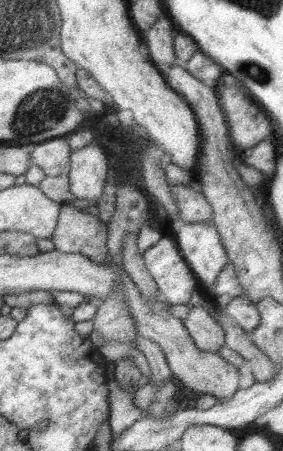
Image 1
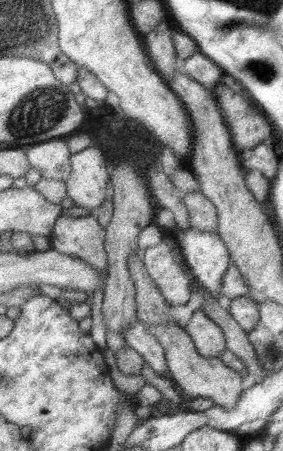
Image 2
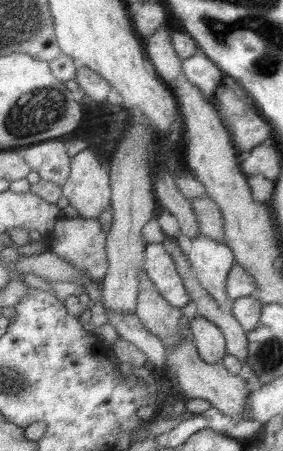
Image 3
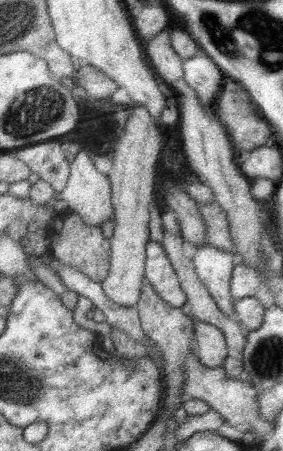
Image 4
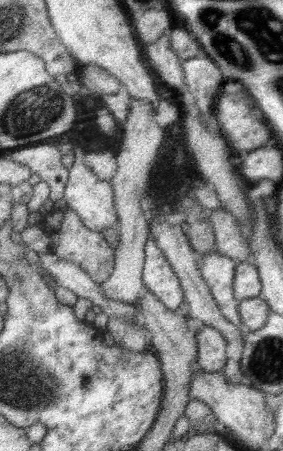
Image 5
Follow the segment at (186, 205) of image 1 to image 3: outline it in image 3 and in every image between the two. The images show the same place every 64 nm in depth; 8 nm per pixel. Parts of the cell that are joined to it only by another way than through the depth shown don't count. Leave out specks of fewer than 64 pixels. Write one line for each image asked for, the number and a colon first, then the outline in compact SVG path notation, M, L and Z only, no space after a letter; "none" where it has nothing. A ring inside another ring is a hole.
2: M189 192L183 196L183 204L189 212L189 224L193 230L217 232L217 210L205 194Z
3: M199 196L191 202L193 212L199 222L199 234L203 238L213 238L219 242L225 242L225 226L223 226L223 216L219 206L213 202L213 198Z

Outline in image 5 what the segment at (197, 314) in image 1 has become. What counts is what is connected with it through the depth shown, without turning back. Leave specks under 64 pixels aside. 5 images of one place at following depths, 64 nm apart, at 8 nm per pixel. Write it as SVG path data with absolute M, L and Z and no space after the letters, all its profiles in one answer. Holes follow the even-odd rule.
M205 326L197 332L197 368L201 372L221 372L227 364L227 340L221 332Z

